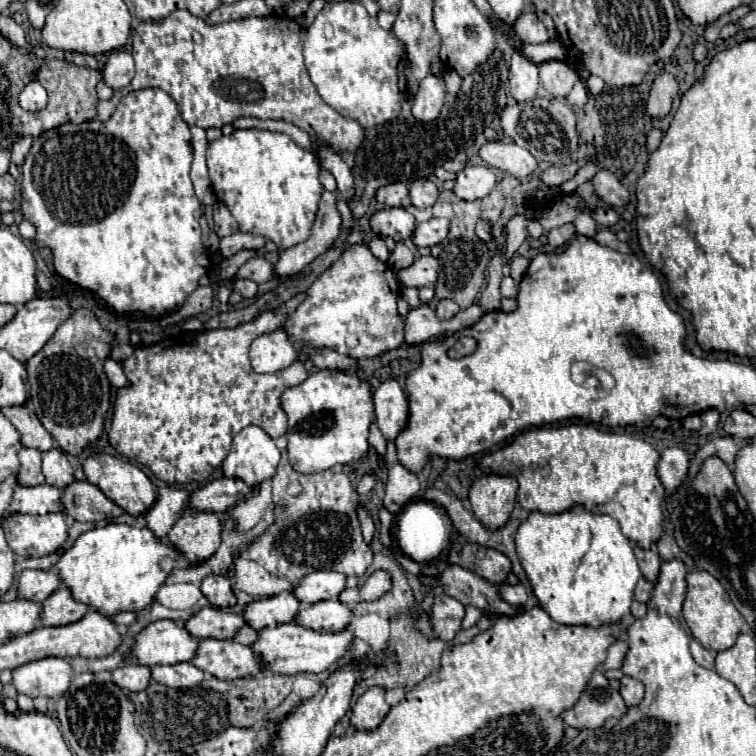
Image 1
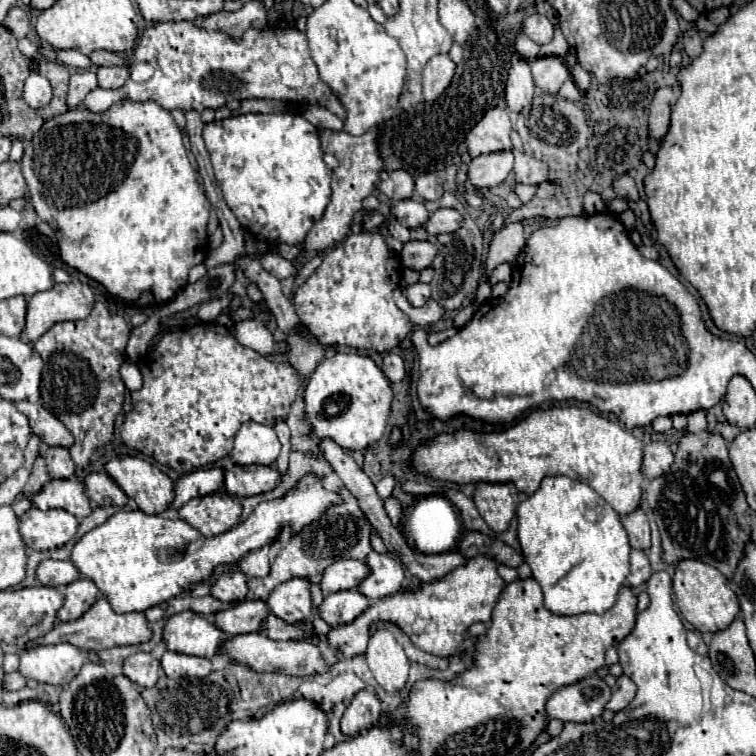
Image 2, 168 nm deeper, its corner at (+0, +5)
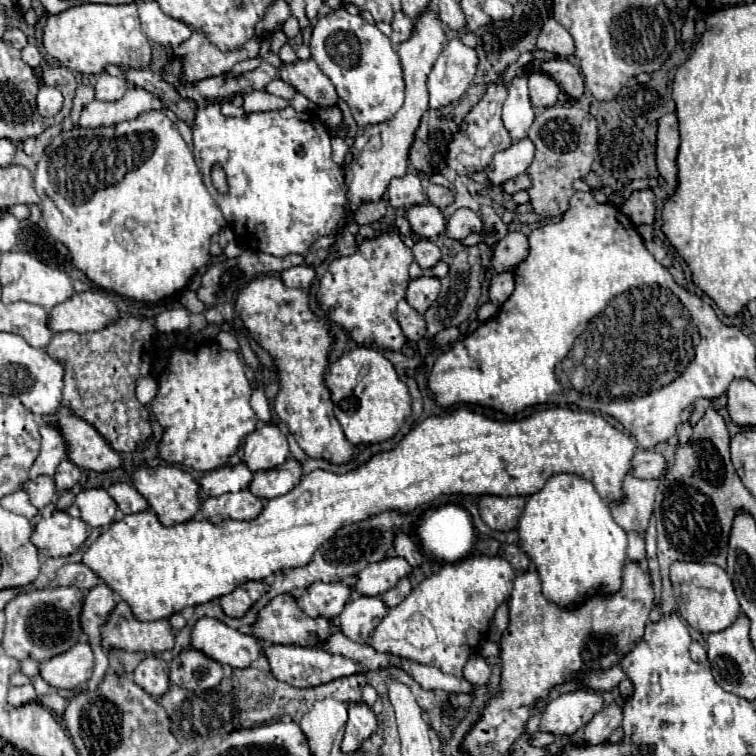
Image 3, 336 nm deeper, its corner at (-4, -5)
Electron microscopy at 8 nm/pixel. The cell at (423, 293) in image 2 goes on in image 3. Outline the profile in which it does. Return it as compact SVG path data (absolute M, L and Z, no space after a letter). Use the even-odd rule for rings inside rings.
M423 275L423 277L417 277L417 279L409 281L405 299L415 311L425 313L431 307L431 303L437 299L439 289L441 289L441 281L437 277Z

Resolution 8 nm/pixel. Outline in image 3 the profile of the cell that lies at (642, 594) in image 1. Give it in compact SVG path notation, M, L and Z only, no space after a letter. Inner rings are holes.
M635 531L627 533L629 545L627 545L627 555L631 561L643 561L645 559L645 541L641 535L637 535Z

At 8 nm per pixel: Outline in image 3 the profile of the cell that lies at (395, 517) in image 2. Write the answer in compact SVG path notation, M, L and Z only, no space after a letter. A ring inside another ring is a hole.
M399 533L397 539L395 539L395 553L403 559L409 561L409 565L413 567L419 567L423 563L423 555L417 547L417 543L407 535L407 533Z

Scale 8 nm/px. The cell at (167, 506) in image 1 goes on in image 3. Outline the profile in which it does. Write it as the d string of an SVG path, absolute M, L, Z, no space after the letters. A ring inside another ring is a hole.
M245 463L233 465L233 467L219 467L215 471L209 471L201 477L201 499L217 497L223 493L235 493L239 489L247 489L253 481L253 471Z

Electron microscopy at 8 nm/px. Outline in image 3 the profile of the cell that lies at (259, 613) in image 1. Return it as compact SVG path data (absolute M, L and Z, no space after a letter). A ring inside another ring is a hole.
M313 583L303 595L299 595L301 609L311 617L337 617L347 599L351 597L353 587L347 583Z

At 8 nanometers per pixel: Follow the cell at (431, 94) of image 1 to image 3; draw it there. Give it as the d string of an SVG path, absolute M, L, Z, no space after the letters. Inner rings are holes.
M453 37L429 73L429 109L439 109L459 99L473 83L475 73L477 51L463 45L459 37Z

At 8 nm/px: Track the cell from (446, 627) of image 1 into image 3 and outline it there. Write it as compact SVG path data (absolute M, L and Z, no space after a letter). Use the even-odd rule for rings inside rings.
M469 555L461 563L447 563L441 567L439 573L423 579L397 607L389 609L389 613L371 633L369 645L375 647L377 651L389 651L393 655L437 667L447 675L463 677L463 667L469 655L483 643L497 607L511 597L513 579L515 579L513 567L509 567L509 561L501 559L499 555L495 557Z

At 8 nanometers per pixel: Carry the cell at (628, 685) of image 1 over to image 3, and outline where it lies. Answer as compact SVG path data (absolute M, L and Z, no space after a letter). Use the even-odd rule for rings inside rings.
M611 703L611 705L607 705L607 707L603 707L603 709L585 725L581 745L607 743L607 741L609 741L609 735L621 725L621 717L623 717L623 709L621 709L617 703Z

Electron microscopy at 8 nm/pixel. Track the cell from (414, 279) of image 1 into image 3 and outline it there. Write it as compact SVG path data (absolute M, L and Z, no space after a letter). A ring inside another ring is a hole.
M421 239L413 245L413 255L415 255L415 261L419 263L421 269L429 271L439 259L441 259L441 251L435 243L431 243L429 239Z

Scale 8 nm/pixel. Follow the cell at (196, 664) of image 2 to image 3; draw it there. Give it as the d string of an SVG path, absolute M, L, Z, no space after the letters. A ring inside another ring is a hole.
M185 649L173 661L171 681L185 689L209 689L223 679L223 667L203 651Z

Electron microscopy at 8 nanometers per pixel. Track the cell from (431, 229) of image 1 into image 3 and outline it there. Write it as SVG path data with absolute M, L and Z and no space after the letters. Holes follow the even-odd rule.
M459 209L453 213L453 217L447 221L445 235L451 239L465 239L471 233L483 231L483 219L479 213L471 209Z

